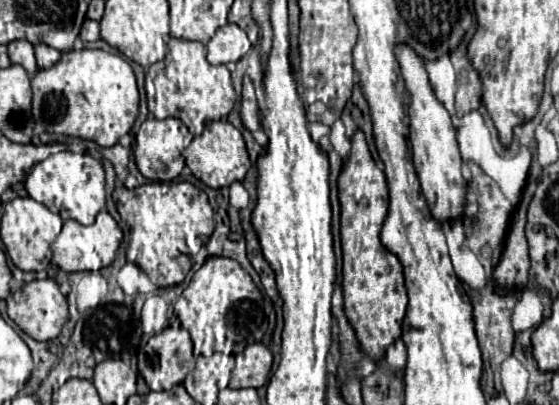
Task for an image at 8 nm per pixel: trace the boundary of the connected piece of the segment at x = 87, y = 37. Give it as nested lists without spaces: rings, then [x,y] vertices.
[[[85,19],[83,27],[81,27],[81,39],[83,41],[97,41],[100,38],[100,25],[97,21]]]

